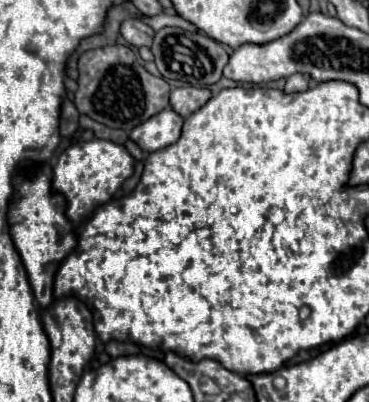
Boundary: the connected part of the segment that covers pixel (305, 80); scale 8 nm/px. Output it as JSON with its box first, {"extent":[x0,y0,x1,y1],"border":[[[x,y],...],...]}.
{"extent":[285,72,313,92],"border":[[[297,72],[293,76],[287,78],[287,84],[285,84],[285,92],[299,92],[299,90],[307,90],[311,86],[313,78],[305,72]]]}

